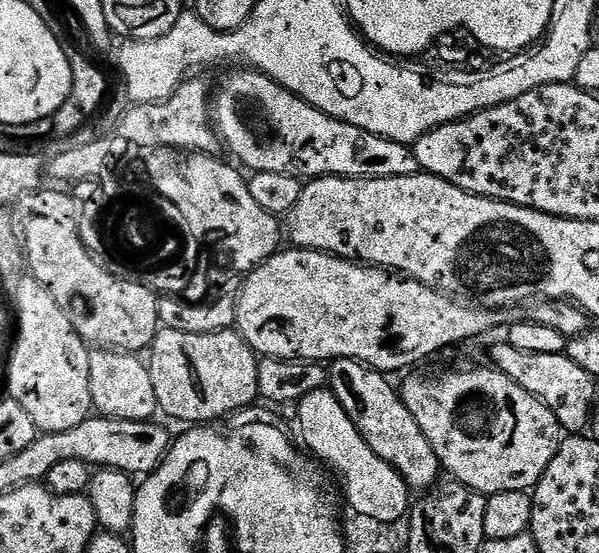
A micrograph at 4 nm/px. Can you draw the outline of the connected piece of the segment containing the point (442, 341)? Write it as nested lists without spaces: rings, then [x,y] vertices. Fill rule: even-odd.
[[[289,247],[289,252],[285,250],[277,251],[275,256],[253,268],[251,272],[243,277],[244,285],[236,296],[236,322],[235,331],[240,333],[242,339],[256,351],[257,357],[278,358],[279,360],[311,360],[313,362],[331,362],[334,360],[359,360],[361,364],[367,364],[369,368],[377,368],[379,372],[393,374],[392,372],[403,373],[405,370],[412,370],[415,364],[420,364],[423,360],[431,358],[435,352],[440,352],[443,348],[452,348],[455,344],[464,344],[467,340],[472,340],[475,336],[480,336],[483,332],[492,332],[495,328],[503,329],[505,326],[516,323],[518,316],[515,311],[501,310],[498,308],[482,308],[473,306],[460,298],[453,298],[446,292],[439,292],[430,286],[426,286],[417,280],[410,280],[407,276],[402,276],[383,268],[374,268],[363,262],[355,260],[344,260],[340,256],[332,256],[328,252],[314,252],[311,248]]]

